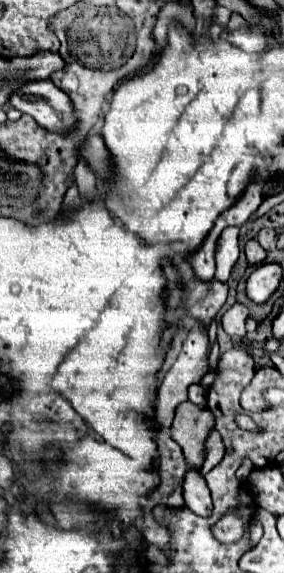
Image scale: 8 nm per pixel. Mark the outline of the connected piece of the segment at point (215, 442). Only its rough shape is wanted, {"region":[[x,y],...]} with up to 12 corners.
{"region":[[216,430],[204,442],[200,472],[210,472],[222,460],[224,444]]}

